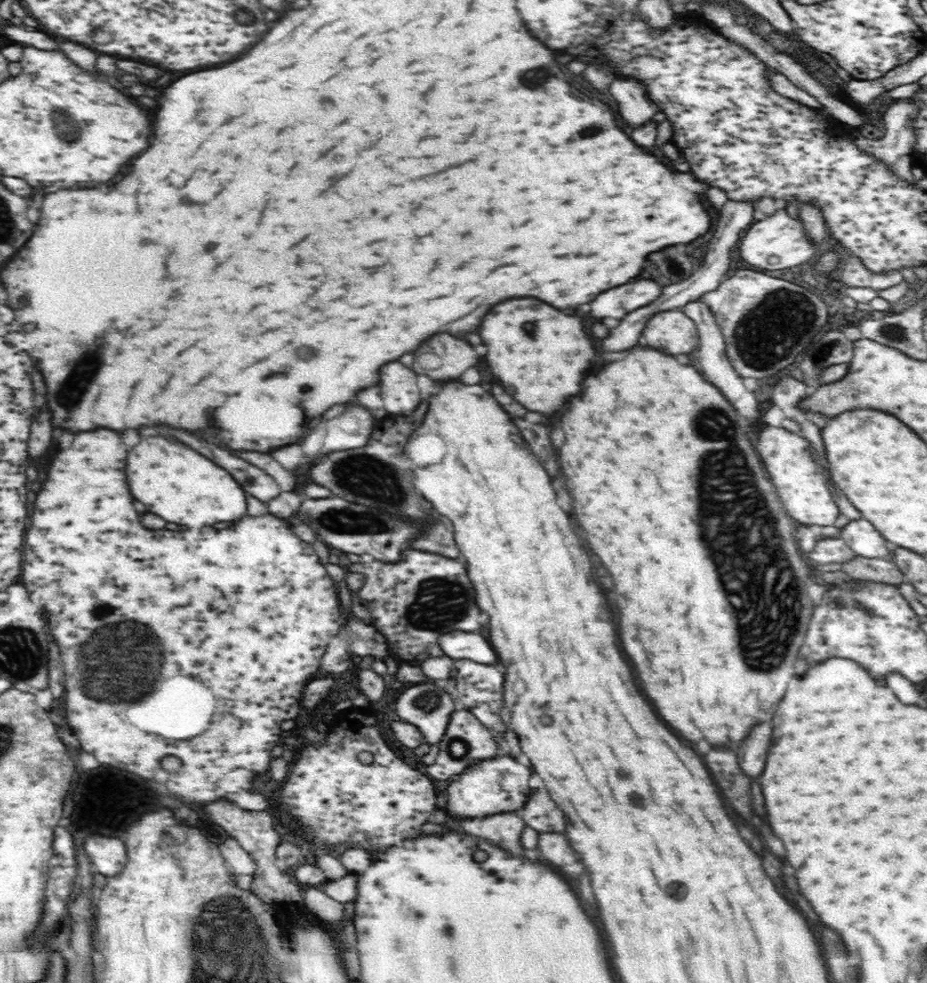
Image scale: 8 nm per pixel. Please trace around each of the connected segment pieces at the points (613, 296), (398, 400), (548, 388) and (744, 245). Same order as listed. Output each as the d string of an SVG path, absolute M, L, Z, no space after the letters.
M638 280L624 286L602 292L592 304L592 316L596 318L626 318L632 310L650 304L662 296L662 284L656 280Z
M390 362L380 370L380 386L382 386L382 400L386 410L396 412L412 412L420 402L416 376L400 362Z
M520 298L510 300L504 304L498 304L490 310L490 314L484 318L484 324L480 328L480 336L484 344L488 346L488 366L492 372L500 378L500 382L506 386L508 392L528 410L538 414L556 414L564 406L568 406L570 400L580 392L580 386L584 386L586 376L594 368L594 360L598 356L598 350L586 332L586 326L580 318L572 318L562 314L560 310L536 300L536 298Z
M784 209L768 215L766 220L760 220L748 228L748 232L742 236L738 248L742 258L758 268L764 270L784 270L784 268L794 268L798 264L808 262L814 255L815 243L811 242L804 234L801 222L792 220Z

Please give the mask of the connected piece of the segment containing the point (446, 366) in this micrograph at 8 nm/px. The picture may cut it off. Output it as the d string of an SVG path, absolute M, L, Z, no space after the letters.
M438 334L438 336L430 338L420 350L416 350L416 356L418 354L436 354L442 358L442 366L438 370L422 372L436 382L446 382L446 380L458 378L468 368L478 364L478 356L474 352L474 348L468 346L464 340L458 340L450 334Z

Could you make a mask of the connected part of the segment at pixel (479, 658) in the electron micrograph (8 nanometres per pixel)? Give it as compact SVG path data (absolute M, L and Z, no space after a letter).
M448 632L440 636L440 648L444 654L452 660L474 660L480 664L494 664L496 662L496 652L488 644L488 640L480 634L474 632Z

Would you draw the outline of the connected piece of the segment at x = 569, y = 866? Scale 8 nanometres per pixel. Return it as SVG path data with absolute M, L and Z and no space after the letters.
M540 832L538 834L538 850L548 864L560 868L566 876L578 876L584 872L584 864L580 862L578 854L572 850L566 834L562 832Z

